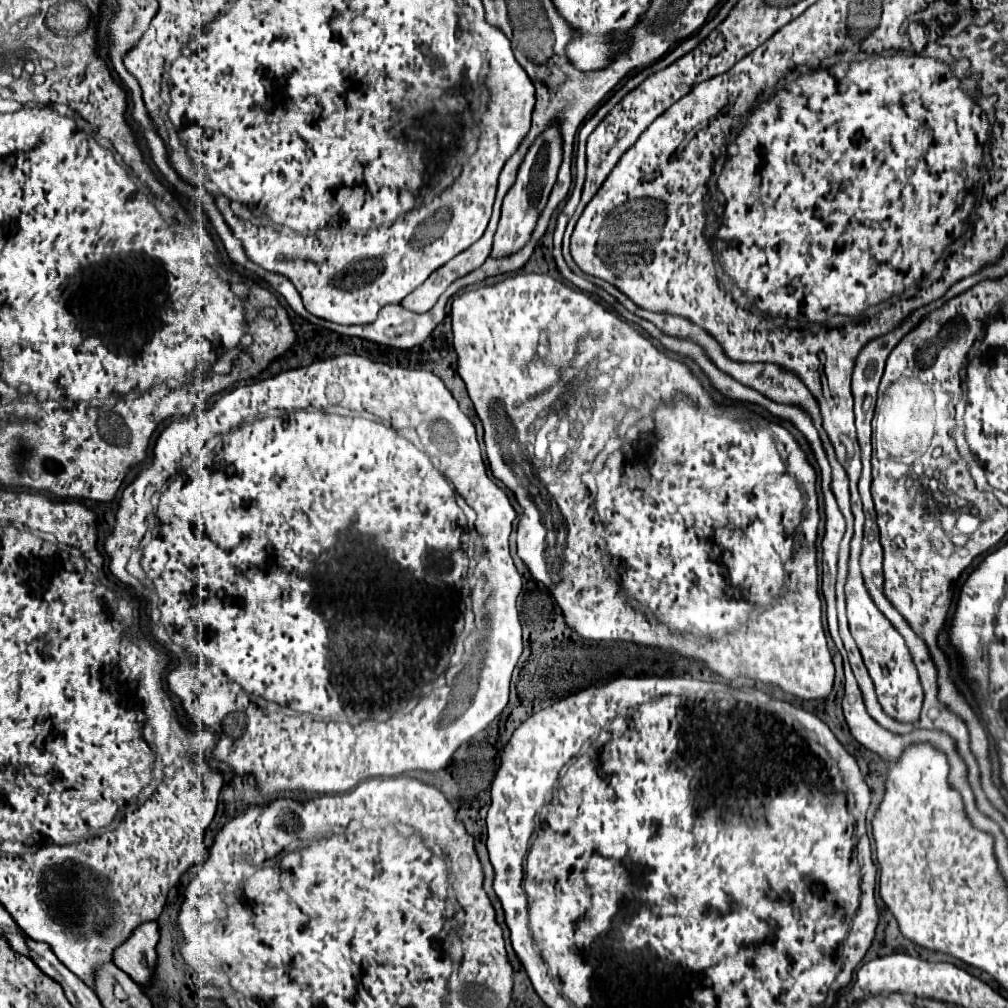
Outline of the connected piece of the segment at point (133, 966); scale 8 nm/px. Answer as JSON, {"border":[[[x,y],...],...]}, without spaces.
{"border":[[[153,920],[143,922],[131,932],[131,936],[121,946],[115,948],[113,962],[123,972],[127,972],[137,984],[145,986],[155,968],[157,940],[159,940],[157,922]]]}

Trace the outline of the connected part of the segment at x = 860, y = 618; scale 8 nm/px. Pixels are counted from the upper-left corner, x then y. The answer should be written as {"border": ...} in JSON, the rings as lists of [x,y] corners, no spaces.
{"border":[[[863,528],[855,532],[851,540],[851,558],[849,558],[849,578],[845,584],[845,596],[847,596],[847,618],[849,618],[849,630],[861,650],[863,662],[869,670],[869,676],[875,684],[879,704],[883,710],[901,722],[915,722],[919,718],[919,710],[923,704],[923,688],[917,674],[917,668],[913,664],[913,658],[909,654],[909,648],[903,640],[903,636],[893,628],[893,624],[879,612],[875,602],[871,600],[859,566],[861,556],[861,542],[863,542]]]}

